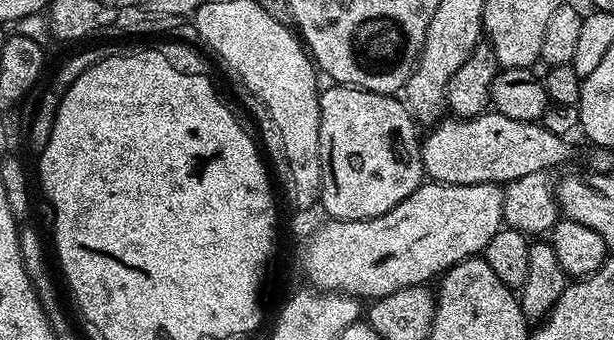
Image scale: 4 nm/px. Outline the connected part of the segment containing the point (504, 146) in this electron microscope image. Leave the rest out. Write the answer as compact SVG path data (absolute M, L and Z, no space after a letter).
M489 110L479 117L459 119L455 116L440 119L430 130L429 136L422 141L421 159L424 173L432 180L459 184L491 183L508 184L516 178L552 171L552 166L561 166L569 158L569 146L562 135L547 132L540 122L511 120L507 116Z

